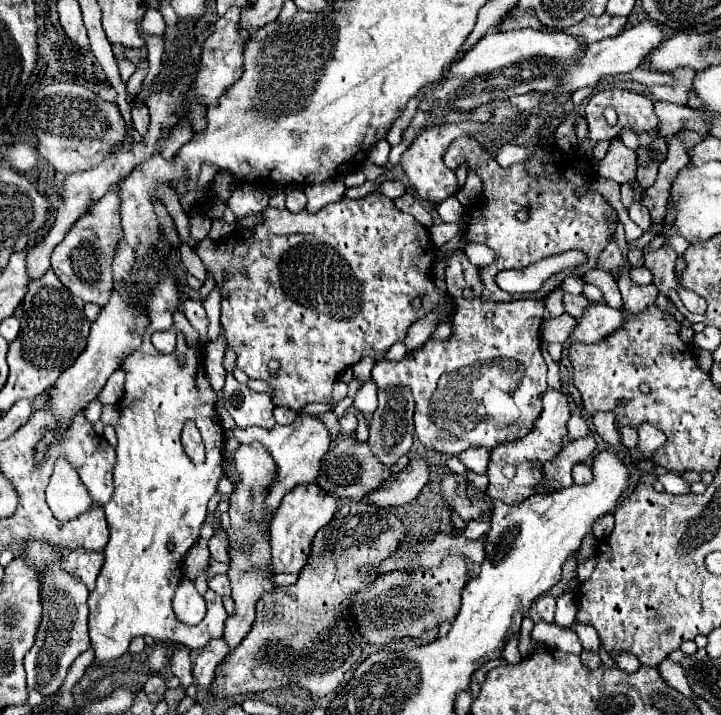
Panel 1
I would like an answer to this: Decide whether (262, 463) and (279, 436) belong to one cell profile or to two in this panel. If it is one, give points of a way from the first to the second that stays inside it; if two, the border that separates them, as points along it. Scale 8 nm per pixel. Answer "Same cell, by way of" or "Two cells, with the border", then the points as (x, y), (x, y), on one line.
Two cells, with the border (241, 444), (259, 442), (259, 444), (266, 447), (267, 452), (274, 459), (276, 468), (275, 481), (267, 490), (267, 499), (264, 503)

